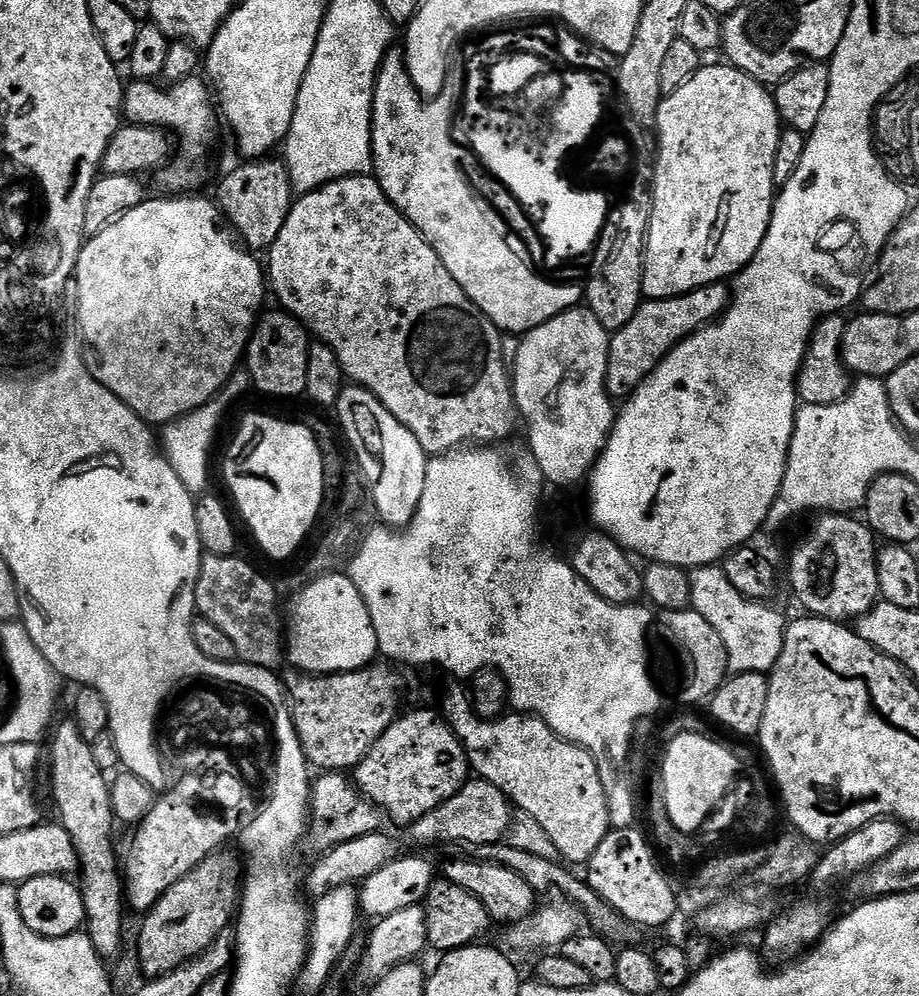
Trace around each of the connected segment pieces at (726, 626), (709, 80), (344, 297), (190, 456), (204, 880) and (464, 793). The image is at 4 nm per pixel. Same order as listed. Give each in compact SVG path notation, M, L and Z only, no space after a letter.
M709 566L691 569L692 603L710 626L718 632L718 638L726 646L728 667L733 673L763 672L771 673L772 667L778 662L784 645L786 619L780 612L768 608L767 603L759 600L748 600L734 586L730 586L730 578L726 578L723 567Z
M721 62L721 64L712 64L709 66L702 66L698 70L698 74L694 74L694 78L690 78L690 82L686 82L686 86L682 86L678 90L674 90L674 94L663 97L660 102L660 109L656 115L656 135L658 137L658 151L654 157L654 173L656 177L652 180L652 208L650 207L650 215L648 217L648 238L643 247L644 250L644 295L649 300L665 300L671 296L681 296L683 292L693 292L695 288L701 288L707 284L718 284L721 282L731 281L733 278L740 275L740 272L747 264L752 261L754 254L758 254L758 250L762 246L762 242L766 238L768 233L768 227L770 226L770 218L772 217L772 206L774 203L774 197L778 192L778 185L774 182L774 154L778 154L778 138L782 131L782 121L778 110L776 109L775 95L765 85L761 84L759 80L753 78L753 76L747 76L741 68L733 68L731 64L727 62Z
M375 175L347 176L341 180L335 180L329 184L323 184L321 188L315 188L312 192L305 192L293 203L286 222L282 222L282 230L278 238L274 238L271 248L267 249L268 264L266 260L266 276L270 281L270 288L276 291L280 299L279 307L285 312L291 312L309 333L319 343L328 344L338 354L338 362L342 366L345 377L353 385L366 388L386 406L414 438L422 446L422 450L432 456L443 456L446 452L455 452L461 446L492 446L495 440L504 440L512 432L512 423L517 423L516 398L512 390L510 372L505 367L502 358L502 346L499 328L481 314L474 306L474 302L454 282L450 270L442 266L442 258L422 238L422 234L411 224L406 217L399 212L386 198L382 186L377 182Z
M237 370L232 373L224 389L210 402L206 402L198 410L187 412L177 420L172 420L163 425L164 440L162 436L162 455L170 462L174 474L186 486L186 490L193 494L204 494L208 488L208 459L212 456L212 443L216 440L216 431L220 428L220 419L228 412L228 407L244 392L244 387L249 387L250 377L247 371Z
M213 854L208 856L201 864L194 866L194 870L190 870L190 874L186 874L178 882L174 882L174 886L170 886L170 890L166 890L164 895L160 897L160 901L150 909L150 911L143 917L144 925L140 928L140 937L136 940L136 960L140 963L140 972L144 975L144 978L148 980L156 980L159 976L165 976L170 974L178 966L182 966L188 960L192 960L195 956L201 956L205 950L207 950L214 941L221 939L225 935L224 927L229 927L230 916L228 920L228 908L235 907L238 898L238 885L241 883L242 874L240 876L240 868L236 865L236 860L232 856L220 856L224 854Z
M479 778L469 779L450 799L442 802L430 814L422 814L410 826L416 844L499 844L508 835L514 815L513 805L498 786Z

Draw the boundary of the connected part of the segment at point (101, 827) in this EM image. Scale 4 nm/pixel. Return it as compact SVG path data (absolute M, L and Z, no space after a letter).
M75 722L55 725L52 736L52 800L56 803L58 822L70 834L74 842L74 850L80 859L78 869L78 887L80 889L80 901L83 904L84 923L86 935L96 953L105 961L112 962L120 950L124 938L124 912L126 913L126 896L122 891L122 872L116 868L116 850L112 846L112 803L110 802L110 780L100 769L96 761L96 752L93 745L81 735Z

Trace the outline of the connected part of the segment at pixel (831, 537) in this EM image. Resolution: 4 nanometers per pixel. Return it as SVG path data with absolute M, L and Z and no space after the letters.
M848 514L821 515L817 519L820 521L793 550L788 580L805 613L824 620L856 622L881 599L876 565L877 541L867 523L852 519L856 518Z

